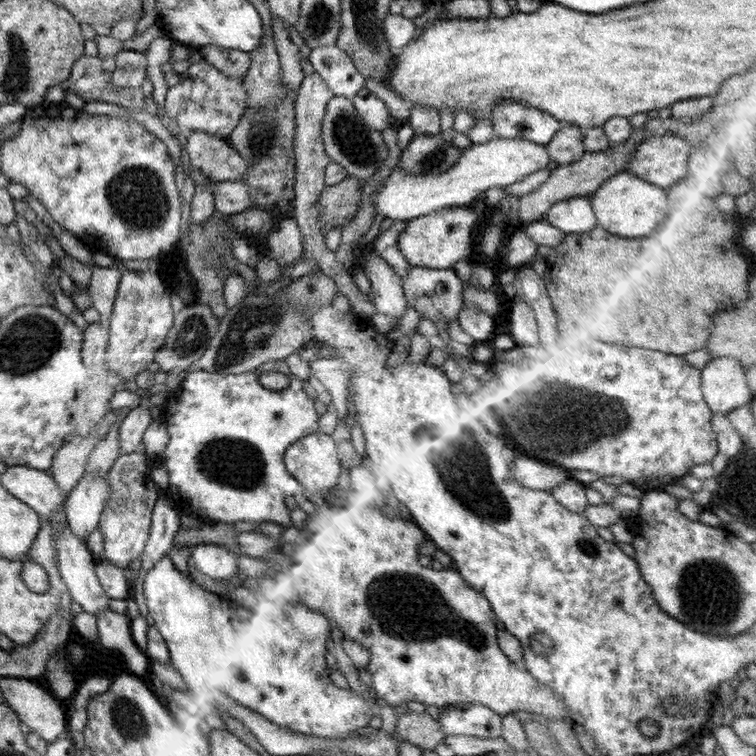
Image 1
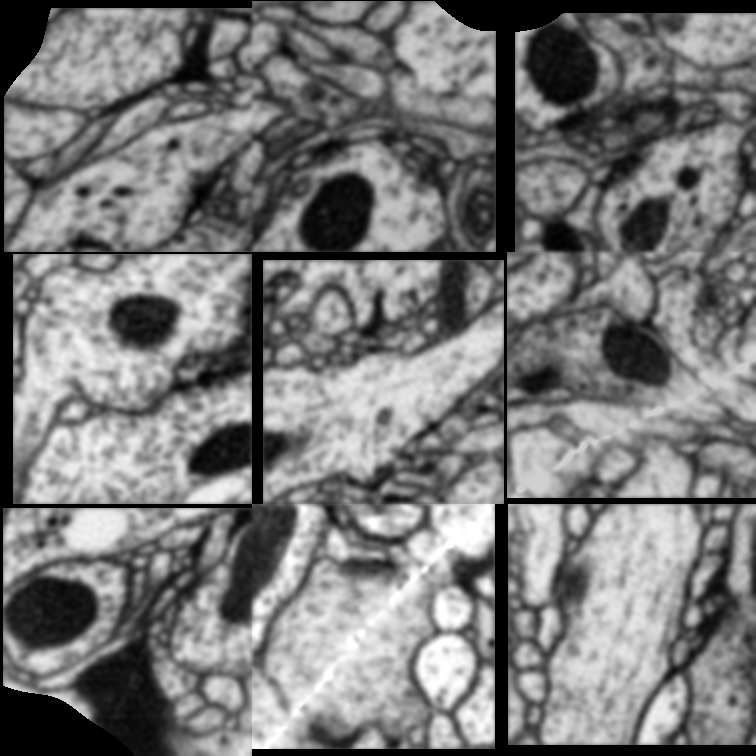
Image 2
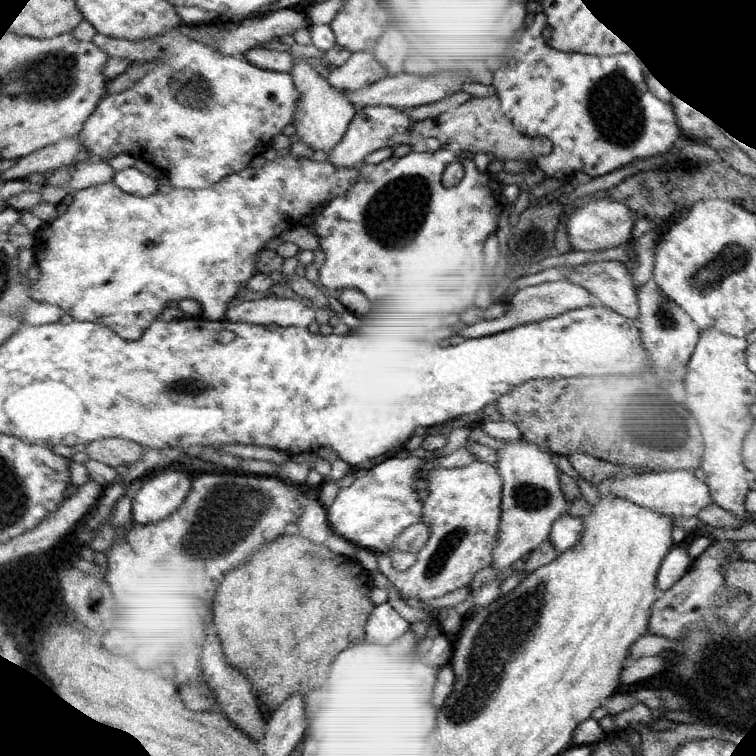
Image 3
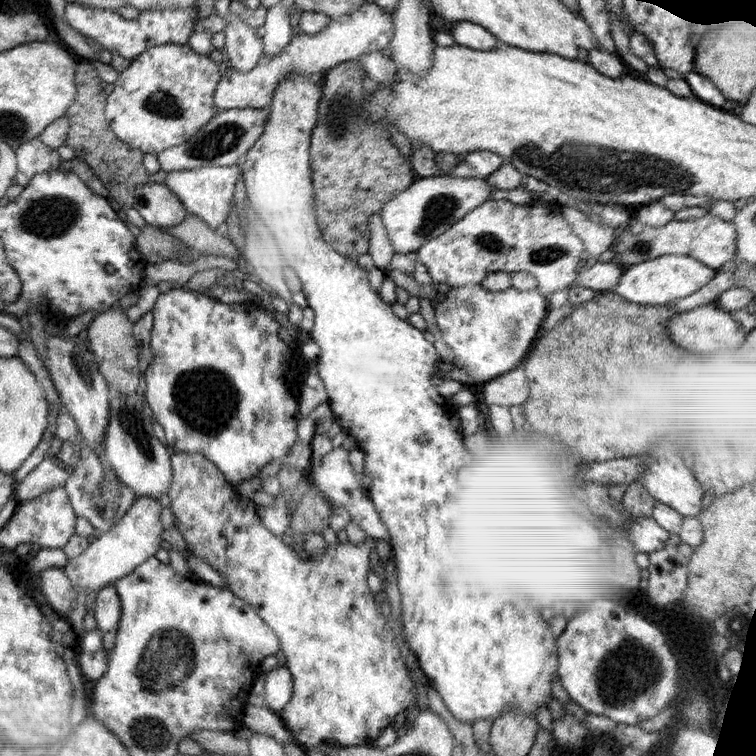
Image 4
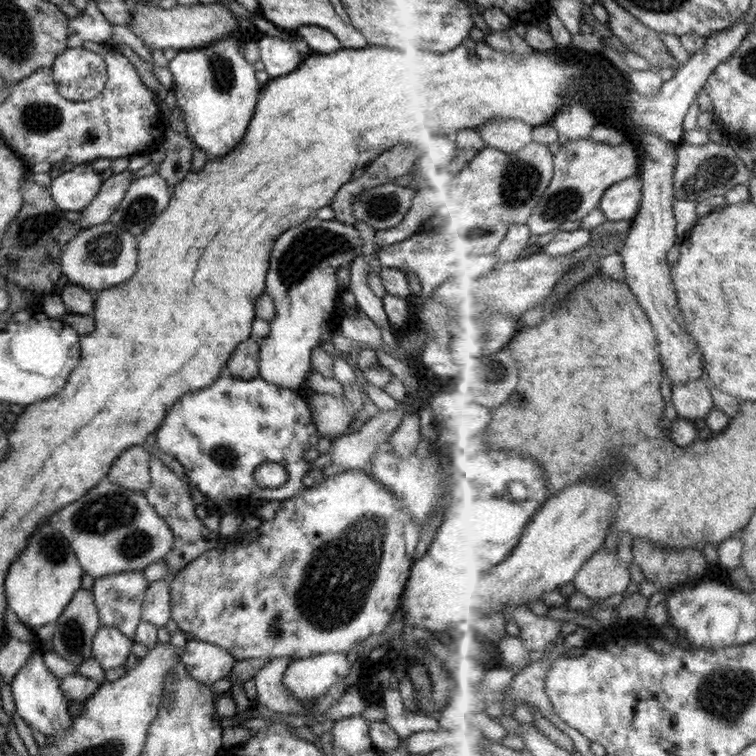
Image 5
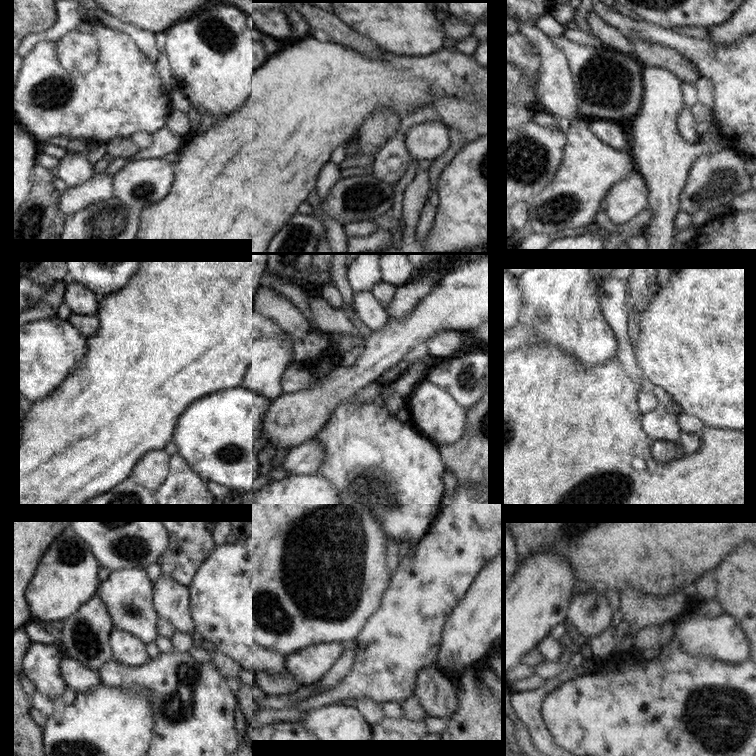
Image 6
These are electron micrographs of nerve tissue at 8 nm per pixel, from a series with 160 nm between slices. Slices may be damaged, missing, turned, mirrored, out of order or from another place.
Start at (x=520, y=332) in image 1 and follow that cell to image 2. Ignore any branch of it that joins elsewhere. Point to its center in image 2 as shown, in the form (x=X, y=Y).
(x=337, y=548)

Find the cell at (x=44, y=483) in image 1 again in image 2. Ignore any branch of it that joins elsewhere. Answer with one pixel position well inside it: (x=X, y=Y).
(x=386, y=14)

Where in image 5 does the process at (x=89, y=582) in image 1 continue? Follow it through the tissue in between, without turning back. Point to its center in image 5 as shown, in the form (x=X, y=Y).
(x=110, y=647)

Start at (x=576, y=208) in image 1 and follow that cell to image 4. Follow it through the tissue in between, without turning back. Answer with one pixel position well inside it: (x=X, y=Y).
(x=604, y=275)

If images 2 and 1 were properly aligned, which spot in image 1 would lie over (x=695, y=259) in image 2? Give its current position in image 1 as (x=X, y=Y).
(x=146, y=109)

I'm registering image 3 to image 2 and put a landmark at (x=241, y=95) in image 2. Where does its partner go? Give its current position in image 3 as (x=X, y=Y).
(x=339, y=64)

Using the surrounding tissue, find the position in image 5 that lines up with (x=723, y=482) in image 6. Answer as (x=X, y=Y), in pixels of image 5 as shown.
(x=752, y=457)

